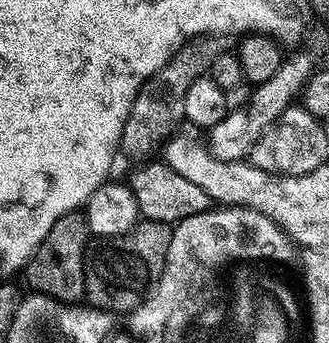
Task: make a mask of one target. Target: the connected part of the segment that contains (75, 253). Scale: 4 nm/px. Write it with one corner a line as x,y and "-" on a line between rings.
67,215
56,219
52,231
44,235
40,247
36,247
36,251
30,256
30,262
24,270
29,288
33,292
43,293
65,305
79,302
85,296
82,256
86,253
87,244
88,230
81,216

